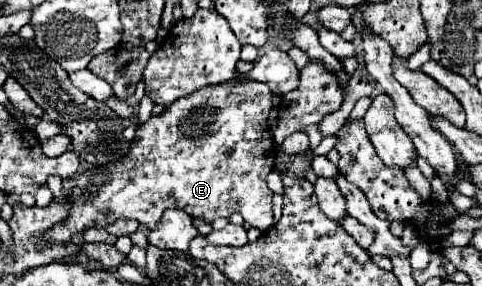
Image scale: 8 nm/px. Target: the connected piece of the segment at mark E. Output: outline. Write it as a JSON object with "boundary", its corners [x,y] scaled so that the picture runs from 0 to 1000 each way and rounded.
{"boundary":[[[485,248],[485,269],[461,297],[427,297],[427,311],[411,311],[411,325],[361,353],[332,402],[315,402],[303,430],[286,437],[282,479],[270,500],[270,535],[261,535],[253,563],[216,584],[183,584],[154,619],[158,654],[145,682],[145,745],[137,773],[104,794],[87,822],[87,843],[145,850],[154,822],[174,815],[178,801],[216,801],[245,766],[282,766],[307,801],[320,801],[340,731],[353,724],[382,731],[390,752],[419,766],[423,780],[444,780],[456,759],[498,745],[519,794],[539,808],[560,801],[568,787],[568,752],[552,612],[568,591],[573,556],[573,507],[556,444],[560,381],[564,325],[556,297],[506,276],[498,248]]]}

